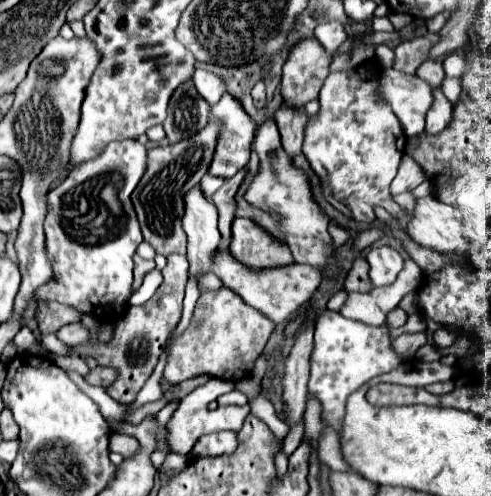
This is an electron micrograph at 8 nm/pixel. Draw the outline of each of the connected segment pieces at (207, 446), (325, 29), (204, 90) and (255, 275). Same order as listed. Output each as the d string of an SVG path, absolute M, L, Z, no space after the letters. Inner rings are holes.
M213 432L203 436L191 450L191 456L217 456L233 452L233 432Z
M327 22L327 24L319 24L315 28L315 38L327 52L335 52L347 36L339 22Z
M197 68L197 70L195 70L193 82L195 82L197 92L199 92L209 104L213 104L213 100L219 100L219 96L223 96L223 92L225 92L223 80L217 78L215 74L203 70L203 68Z
M229 250L215 254L211 272L215 272L221 278L221 282L227 288L231 288L237 296L241 296L243 302L263 312L275 324L287 324L293 318L293 314L297 314L299 308L313 296L313 292L317 290L321 282L321 272L313 266L291 264L285 268L271 268L271 270L255 272L255 270L241 266L235 258L231 258Z

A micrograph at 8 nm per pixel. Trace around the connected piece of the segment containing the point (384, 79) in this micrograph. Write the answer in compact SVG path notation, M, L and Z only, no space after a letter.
M387 68L379 76L379 98L391 106L409 138L425 130L425 114L433 102L425 80Z

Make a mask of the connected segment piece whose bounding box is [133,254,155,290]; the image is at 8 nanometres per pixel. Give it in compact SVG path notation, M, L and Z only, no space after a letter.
M135 254L135 270L133 270L135 280L133 280L133 290L137 290L137 288L141 286L143 276L145 276L147 272L151 272L153 268L155 268L155 262L153 262L153 260L143 260L143 258L139 258L139 256Z

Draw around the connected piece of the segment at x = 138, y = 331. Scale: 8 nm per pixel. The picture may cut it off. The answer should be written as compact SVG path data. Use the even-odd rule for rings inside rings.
M181 254L167 256L167 266L161 270L163 284L159 286L159 292L145 304L145 306L133 306L127 310L127 314L117 322L115 326L115 338L107 346L97 344L97 328L93 316L83 316L81 322L91 330L91 340L77 346L79 354L93 354L93 358L99 362L99 366L113 366L119 370L119 378L107 388L107 394L115 398L119 404L131 404L147 378L151 376L159 354L163 352L171 332L177 328L181 320L183 310L183 292L187 284L187 258Z

